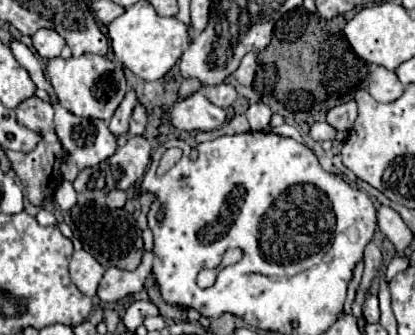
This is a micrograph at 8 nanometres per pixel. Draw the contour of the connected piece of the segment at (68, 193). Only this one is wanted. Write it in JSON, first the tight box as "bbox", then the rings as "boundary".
{"bbox":[55,182,77,210],"boundary":[[[61,182],[55,190],[55,202],[59,204],[61,210],[71,210],[77,202],[77,192],[71,182]]]}

